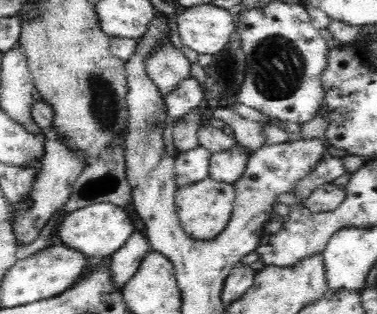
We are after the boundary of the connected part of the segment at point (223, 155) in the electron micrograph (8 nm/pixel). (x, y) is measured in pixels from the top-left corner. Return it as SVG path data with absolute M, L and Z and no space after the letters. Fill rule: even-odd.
M240 143L210 156L209 178L226 184L234 184L244 174L248 158L253 152Z

